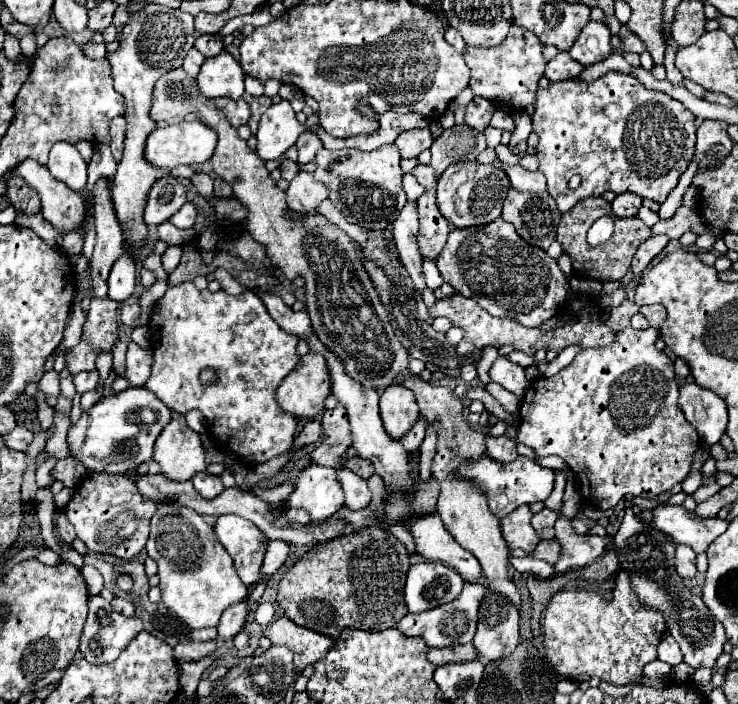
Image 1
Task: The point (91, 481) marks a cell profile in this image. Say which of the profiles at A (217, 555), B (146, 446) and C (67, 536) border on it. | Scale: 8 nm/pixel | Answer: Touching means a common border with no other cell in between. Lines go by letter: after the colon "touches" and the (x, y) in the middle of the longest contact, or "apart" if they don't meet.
A: touches (149, 531)
B: touches (110, 473)
C: touches (70, 522)

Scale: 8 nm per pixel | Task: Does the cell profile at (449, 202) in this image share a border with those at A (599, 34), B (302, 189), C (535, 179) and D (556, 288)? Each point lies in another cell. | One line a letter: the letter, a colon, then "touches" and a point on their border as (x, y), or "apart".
A: apart
B: apart
C: touches (503, 172)
D: touches (477, 226)

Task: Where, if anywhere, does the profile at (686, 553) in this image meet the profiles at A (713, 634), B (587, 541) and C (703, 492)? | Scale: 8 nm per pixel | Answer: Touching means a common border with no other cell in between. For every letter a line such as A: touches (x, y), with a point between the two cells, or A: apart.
A: touches (673, 564)
B: apart
C: apart

